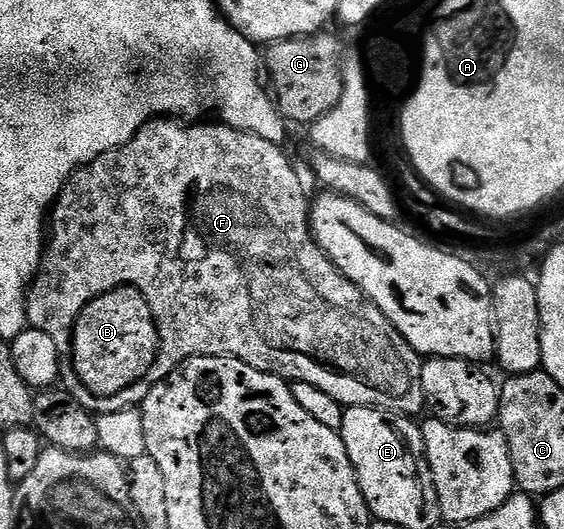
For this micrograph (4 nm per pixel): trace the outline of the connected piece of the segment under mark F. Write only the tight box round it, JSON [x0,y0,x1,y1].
[26,118,426,418]

